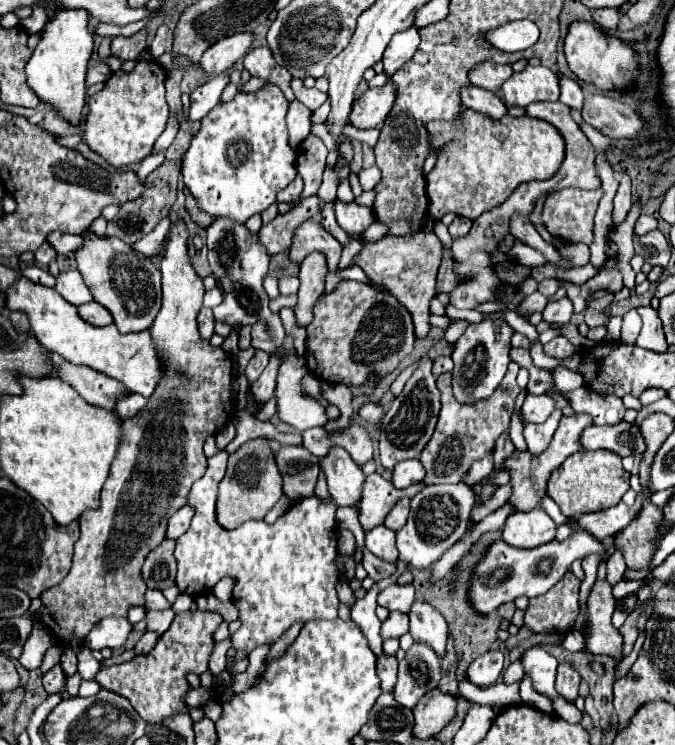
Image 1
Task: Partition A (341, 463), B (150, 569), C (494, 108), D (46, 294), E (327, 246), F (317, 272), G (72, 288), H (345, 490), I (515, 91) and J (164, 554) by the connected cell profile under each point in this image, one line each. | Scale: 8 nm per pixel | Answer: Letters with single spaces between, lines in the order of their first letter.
A H
B J
C
D
E
F
G
I

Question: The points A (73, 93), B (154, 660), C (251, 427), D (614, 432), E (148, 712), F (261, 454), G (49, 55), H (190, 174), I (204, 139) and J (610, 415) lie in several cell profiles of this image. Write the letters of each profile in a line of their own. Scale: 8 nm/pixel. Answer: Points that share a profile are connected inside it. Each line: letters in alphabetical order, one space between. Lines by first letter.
A G
B E
C
D
F
H I
J

